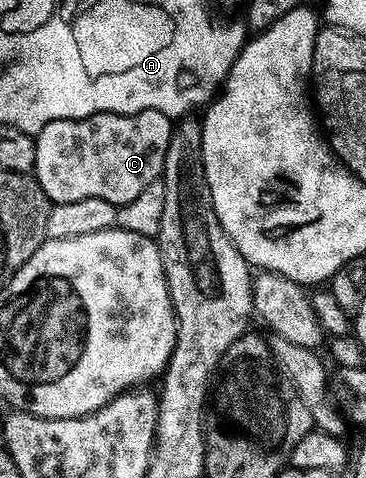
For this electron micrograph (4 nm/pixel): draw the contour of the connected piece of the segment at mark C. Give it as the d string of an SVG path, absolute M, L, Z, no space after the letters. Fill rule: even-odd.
M109 111L83 119L53 119L34 139L32 174L51 204L100 197L100 201L121 205L133 201L146 186L152 185L152 181L162 179L171 130L171 119L159 111L141 111L135 115L117 115Z

